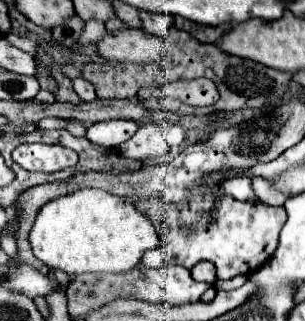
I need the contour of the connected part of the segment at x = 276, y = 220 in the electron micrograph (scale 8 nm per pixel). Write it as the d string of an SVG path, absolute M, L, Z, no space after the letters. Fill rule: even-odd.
M222 177L210 181L204 193L198 193L190 199L188 209L180 211L176 209L176 205L168 209L166 263L192 269L200 261L210 261L218 269L218 279L232 279L236 275L254 273L262 263L266 263L274 255L278 245L278 235L287 220L287 213L283 206L275 207L264 203L252 205L232 199L230 195L216 199L214 189L220 183ZM182 221L202 221L202 225L210 221L210 229L206 229L206 233L194 233L194 237L188 239L186 233L182 233Z

